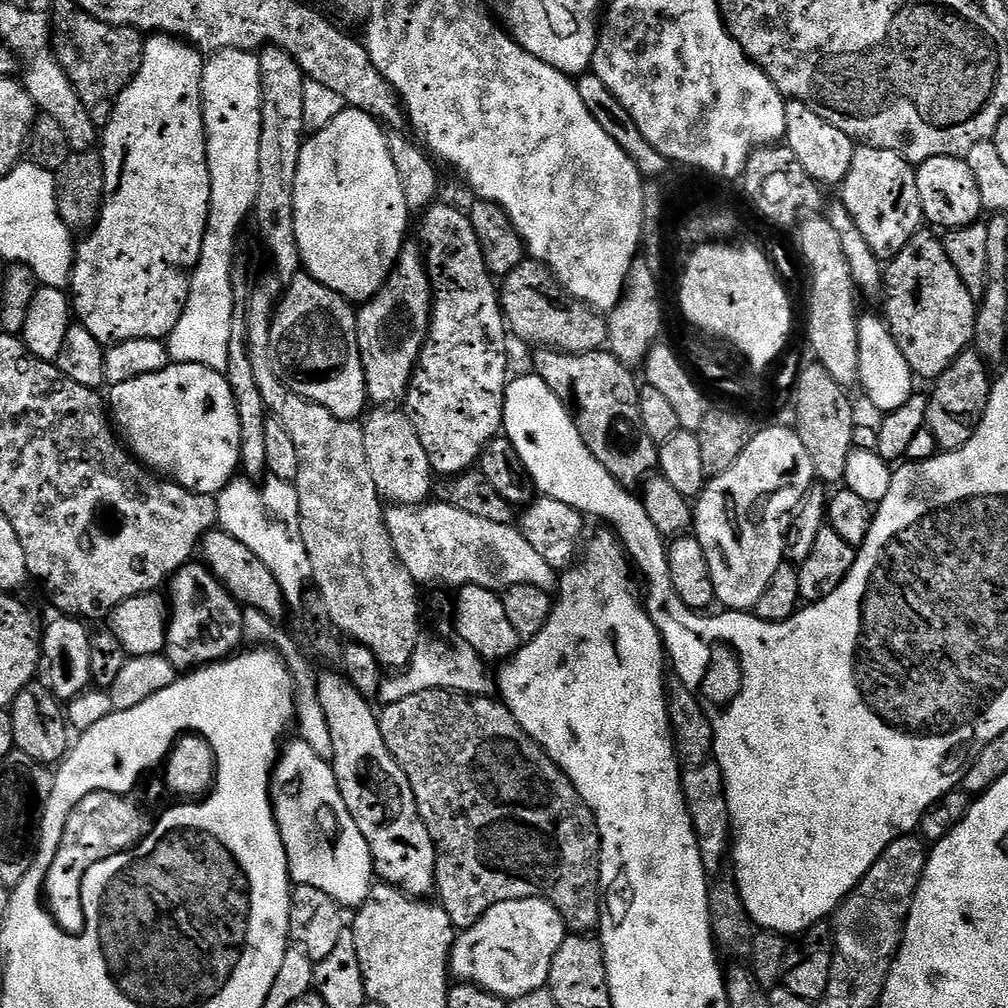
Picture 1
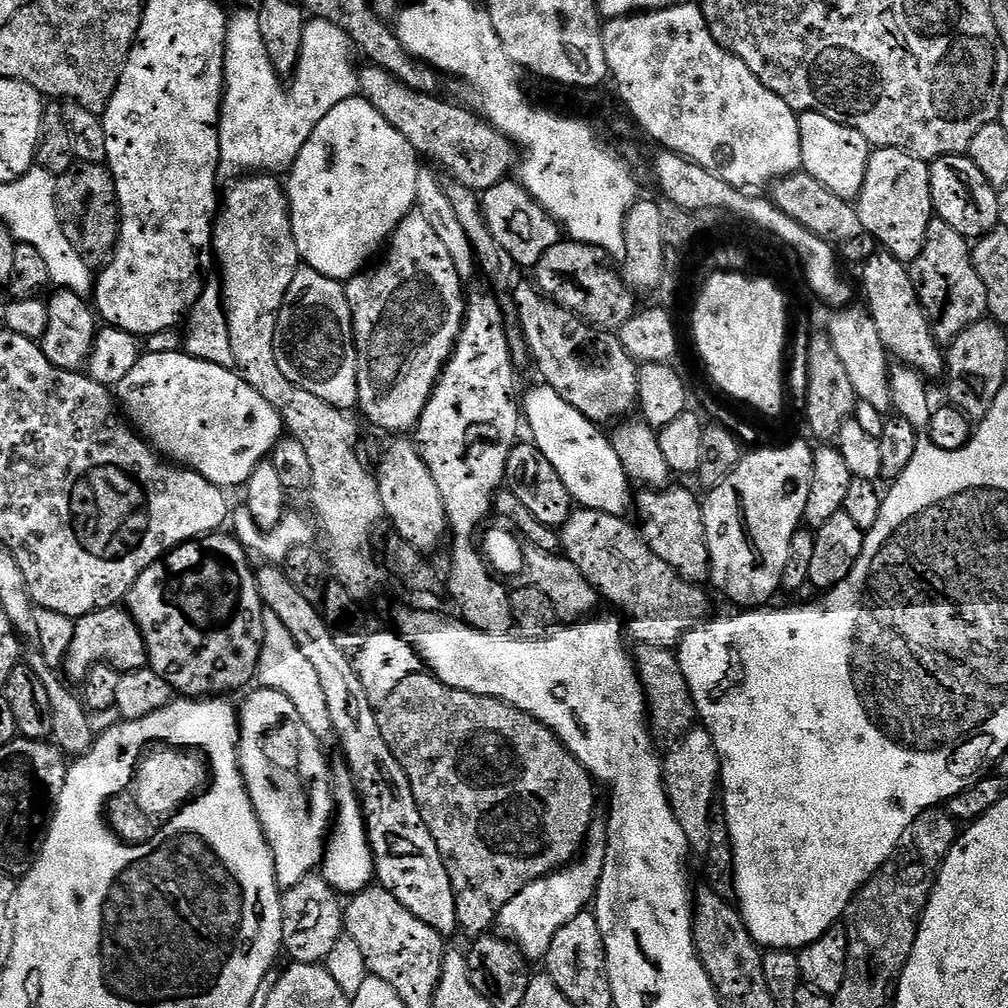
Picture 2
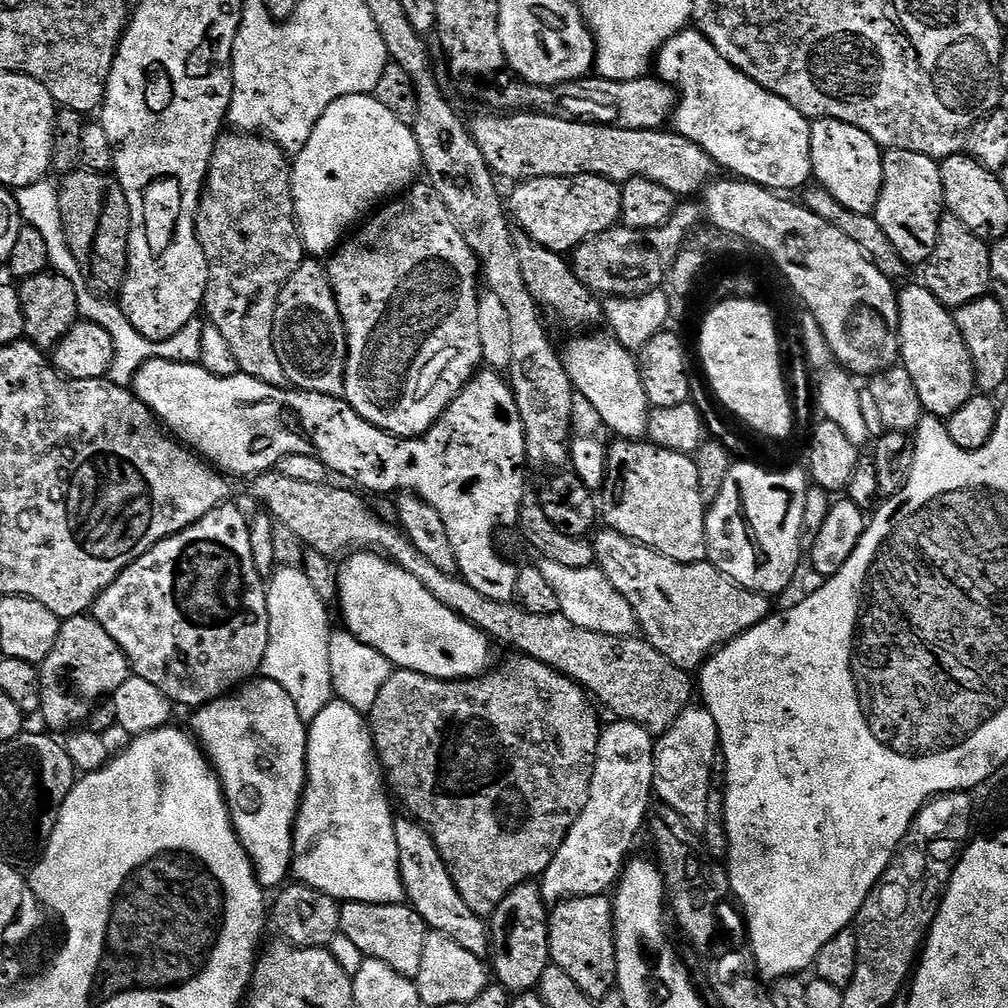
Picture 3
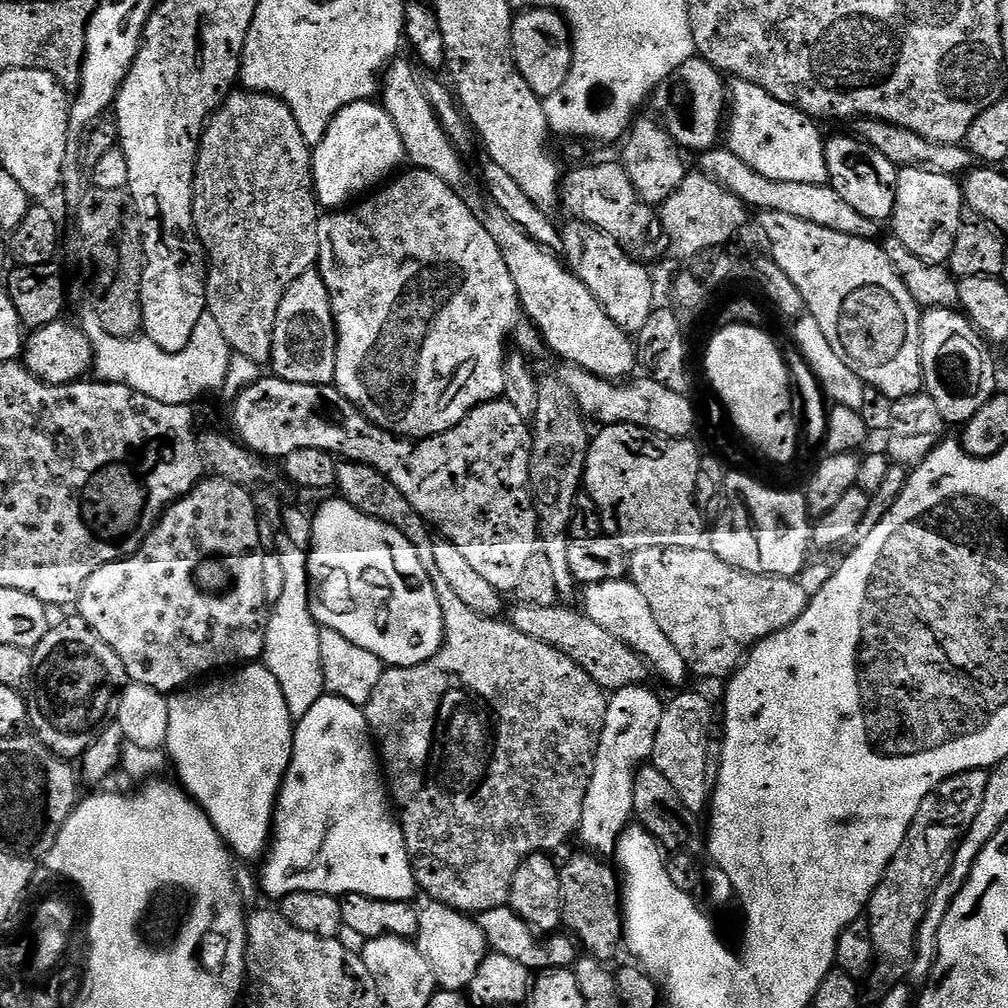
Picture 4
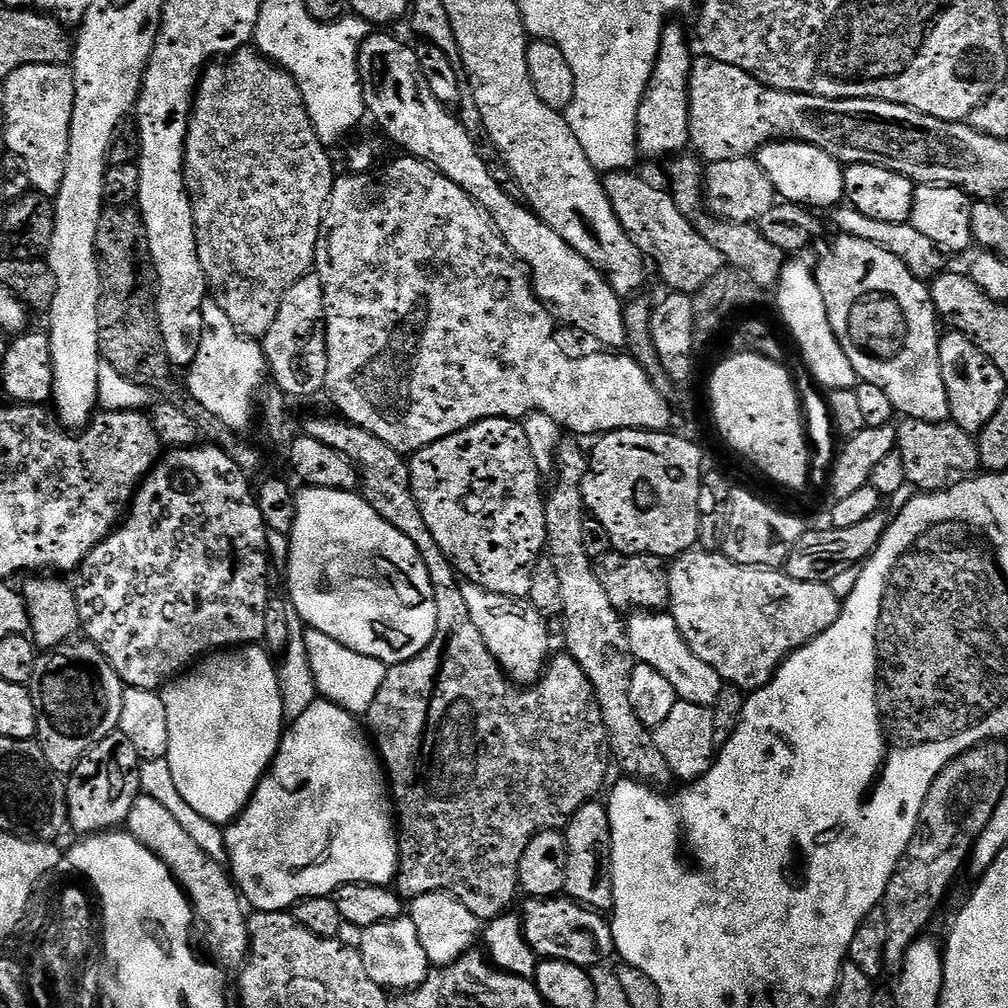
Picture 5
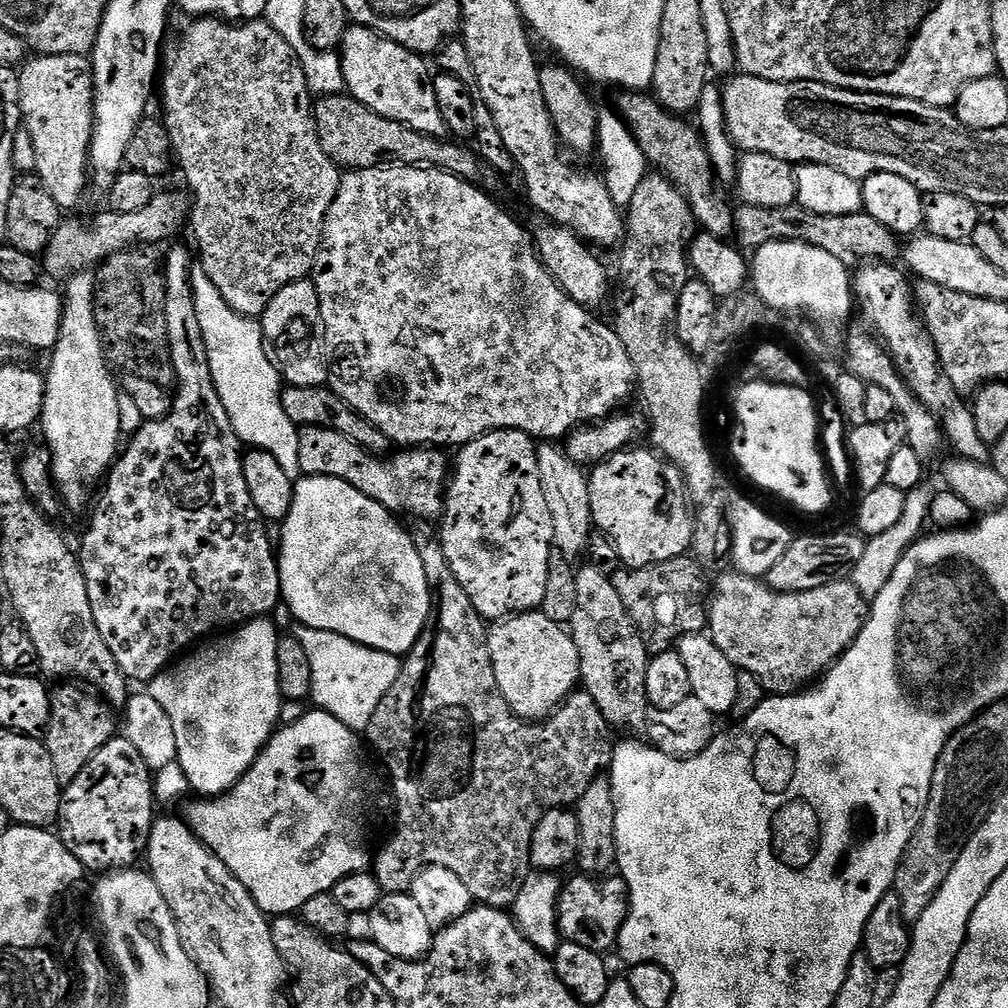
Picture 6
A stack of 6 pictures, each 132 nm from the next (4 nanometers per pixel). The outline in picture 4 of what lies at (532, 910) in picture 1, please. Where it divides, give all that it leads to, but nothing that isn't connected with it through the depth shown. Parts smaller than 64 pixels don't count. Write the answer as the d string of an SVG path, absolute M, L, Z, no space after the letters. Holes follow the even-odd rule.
M648 686L623 688L608 696L608 709L600 735L594 774L578 829L578 840L585 844L581 845L589 853L601 858L611 857L621 834L633 823L634 778L654 750L654 738L658 738L664 705L665 701L659 700Z

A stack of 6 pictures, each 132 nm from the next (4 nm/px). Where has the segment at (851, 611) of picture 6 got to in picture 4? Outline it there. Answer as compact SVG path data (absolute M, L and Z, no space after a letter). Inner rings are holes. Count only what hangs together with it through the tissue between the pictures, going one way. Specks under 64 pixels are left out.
M708 546L699 548L647 548L633 552L630 556L630 579L633 584L638 586L638 590L642 590L646 602L650 602L650 610L654 610L654 619L657 620L658 626L662 626L662 634L666 634L666 638L670 638L670 642L677 648L678 654L682 654L682 658L688 663L689 673L696 675L697 672L698 675L709 676L712 680L722 679L721 681L723 681L725 678L731 677L732 673L744 663L745 656L748 655L753 646L768 636L778 634L778 630L786 630L788 626L798 622L798 618L802 618L810 605L810 597L800 585L799 579L790 576L755 576L749 572L743 572L726 562L722 562L722 558L714 555L711 547Z

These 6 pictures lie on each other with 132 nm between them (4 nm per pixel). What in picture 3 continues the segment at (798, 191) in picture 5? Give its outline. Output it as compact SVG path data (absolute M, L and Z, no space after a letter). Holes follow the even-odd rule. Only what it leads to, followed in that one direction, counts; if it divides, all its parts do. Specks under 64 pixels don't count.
M685 30L662 45L654 57L654 72L660 80L676 89L678 99L674 113L674 131L680 136L690 138L725 173L741 180L749 180L763 188L770 188L780 194L788 194L791 188L803 189L813 179L812 155L810 154L810 134L812 125L790 102L770 94L758 82L746 78L714 46L703 34L695 30Z

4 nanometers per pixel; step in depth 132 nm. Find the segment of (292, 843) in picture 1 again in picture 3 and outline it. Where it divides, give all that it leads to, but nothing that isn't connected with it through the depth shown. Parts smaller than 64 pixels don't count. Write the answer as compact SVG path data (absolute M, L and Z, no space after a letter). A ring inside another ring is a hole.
M263 678L241 684L228 695L219 696L217 700L195 709L191 716L191 735L203 748L208 763L220 777L220 786L228 802L228 813L232 815L232 826L250 858L256 880L265 890L279 889L289 879L292 870L292 831L296 828L296 815L304 796L304 782L308 779L306 721L298 718L298 710L294 702L290 702L290 694L286 694L278 682Z

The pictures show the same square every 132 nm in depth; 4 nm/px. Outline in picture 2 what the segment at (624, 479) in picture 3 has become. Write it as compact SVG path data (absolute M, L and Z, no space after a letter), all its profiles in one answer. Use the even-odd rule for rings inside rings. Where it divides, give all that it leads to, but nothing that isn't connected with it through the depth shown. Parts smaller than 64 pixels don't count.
M665 486L659 490L644 490L639 493L640 520L644 541L662 562L666 562L682 578L691 584L703 585L709 579L712 563L706 542L706 526L701 501L688 488Z

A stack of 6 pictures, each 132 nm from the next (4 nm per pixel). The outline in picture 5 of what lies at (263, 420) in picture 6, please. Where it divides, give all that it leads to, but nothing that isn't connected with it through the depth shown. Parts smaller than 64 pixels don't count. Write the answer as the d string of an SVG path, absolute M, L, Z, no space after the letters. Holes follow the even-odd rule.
M211 298L204 302L202 342L187 376L186 384L193 398L236 433L243 433L252 420L252 407L257 407L258 393L266 384L264 350L255 339L242 335Z

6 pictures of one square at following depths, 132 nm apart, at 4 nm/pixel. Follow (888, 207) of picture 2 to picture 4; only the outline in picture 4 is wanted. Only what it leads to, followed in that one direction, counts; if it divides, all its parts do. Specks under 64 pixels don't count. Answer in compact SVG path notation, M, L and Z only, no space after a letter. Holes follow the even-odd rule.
M900 168L899 174L900 177L896 183L896 201L890 221L891 235L896 236L898 242L902 242L902 246L906 246L906 250L910 254L914 254L931 264L947 265L958 238L958 226L966 215L961 181L955 176L932 172L929 168Z

